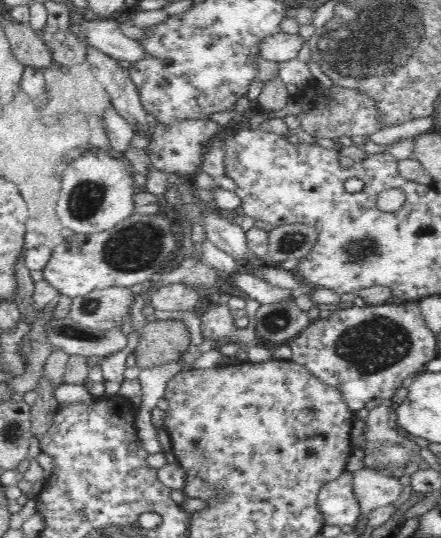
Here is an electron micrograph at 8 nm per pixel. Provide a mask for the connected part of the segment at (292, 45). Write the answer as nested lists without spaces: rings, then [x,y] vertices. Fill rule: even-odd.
[[[279,31],[258,43],[260,57],[276,62],[295,59],[303,47],[303,42],[304,39],[299,33],[287,34]]]

